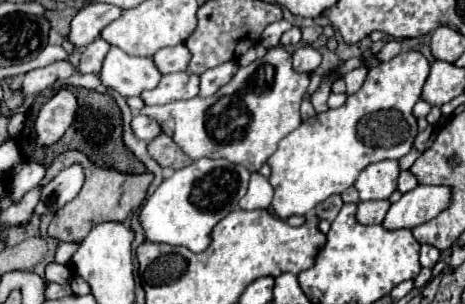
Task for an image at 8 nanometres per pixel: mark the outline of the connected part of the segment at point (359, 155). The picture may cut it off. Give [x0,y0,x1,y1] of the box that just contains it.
[268,50,430,220]

